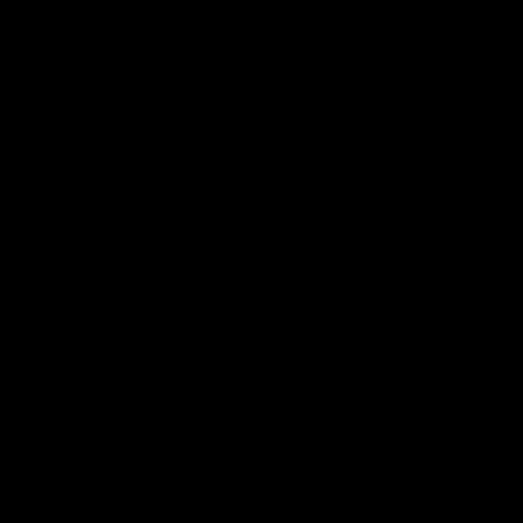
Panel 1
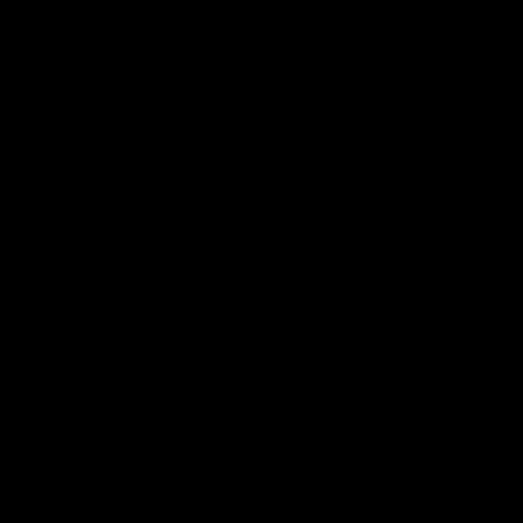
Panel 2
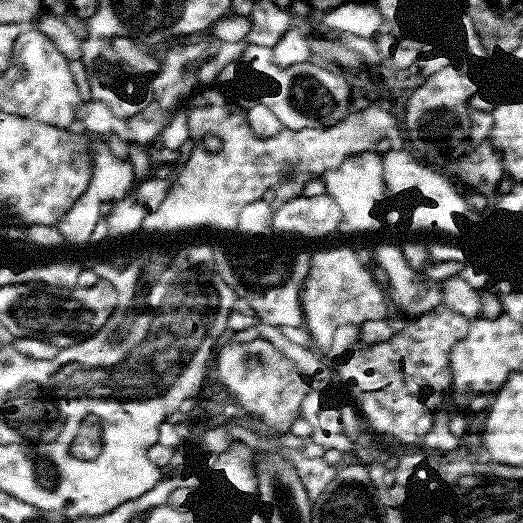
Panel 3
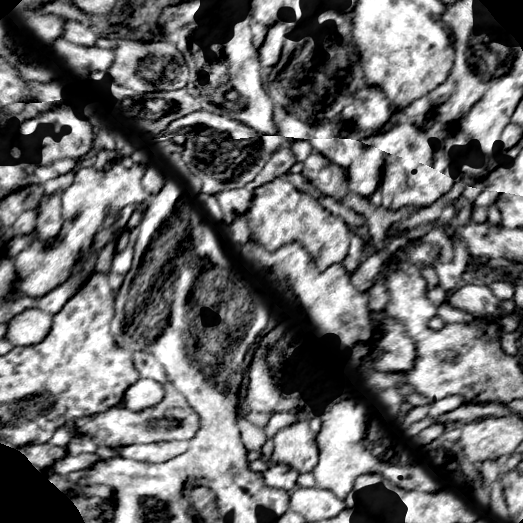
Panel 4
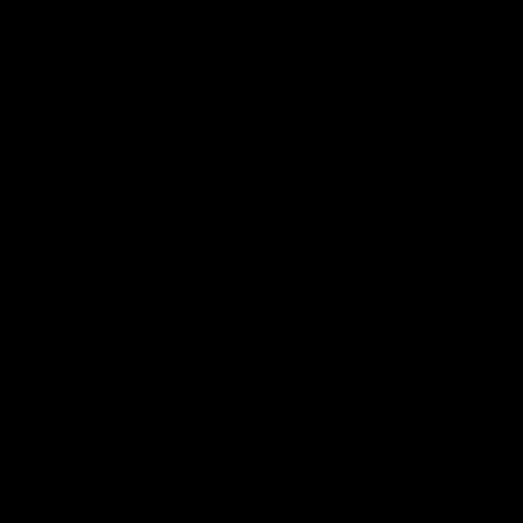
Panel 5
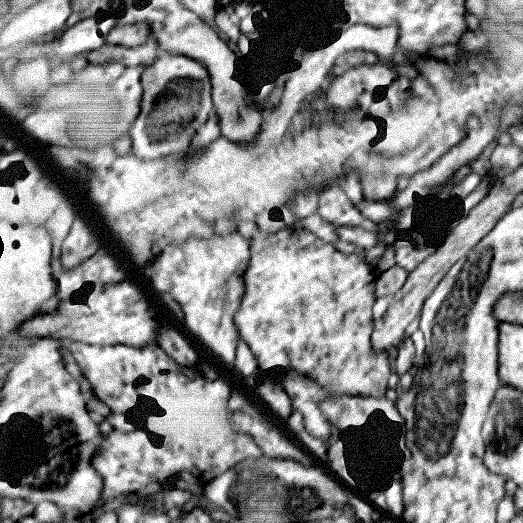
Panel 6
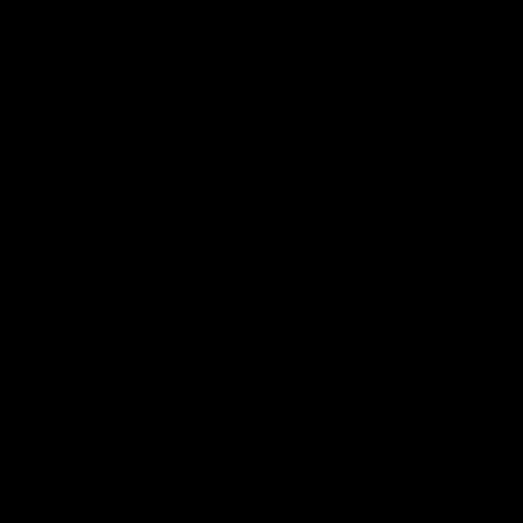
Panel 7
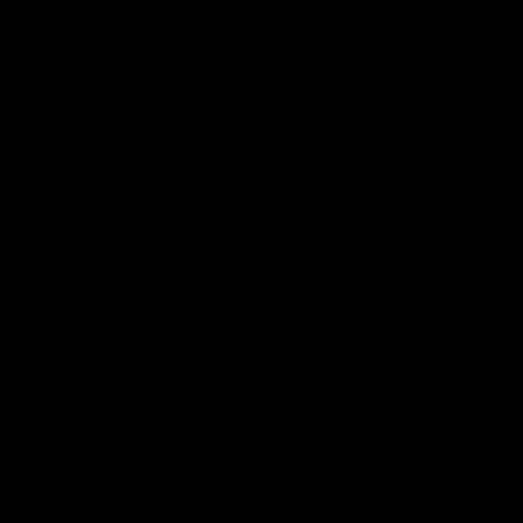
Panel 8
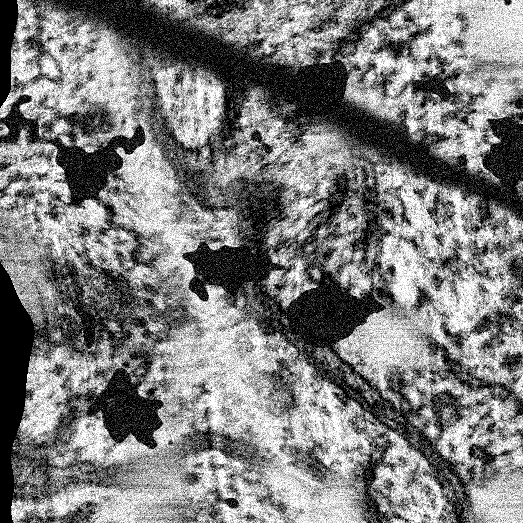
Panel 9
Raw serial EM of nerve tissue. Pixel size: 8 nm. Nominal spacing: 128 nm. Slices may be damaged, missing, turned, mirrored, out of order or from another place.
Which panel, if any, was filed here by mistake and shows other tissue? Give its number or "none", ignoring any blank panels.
9

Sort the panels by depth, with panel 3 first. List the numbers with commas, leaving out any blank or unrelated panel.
3, 4, 6

